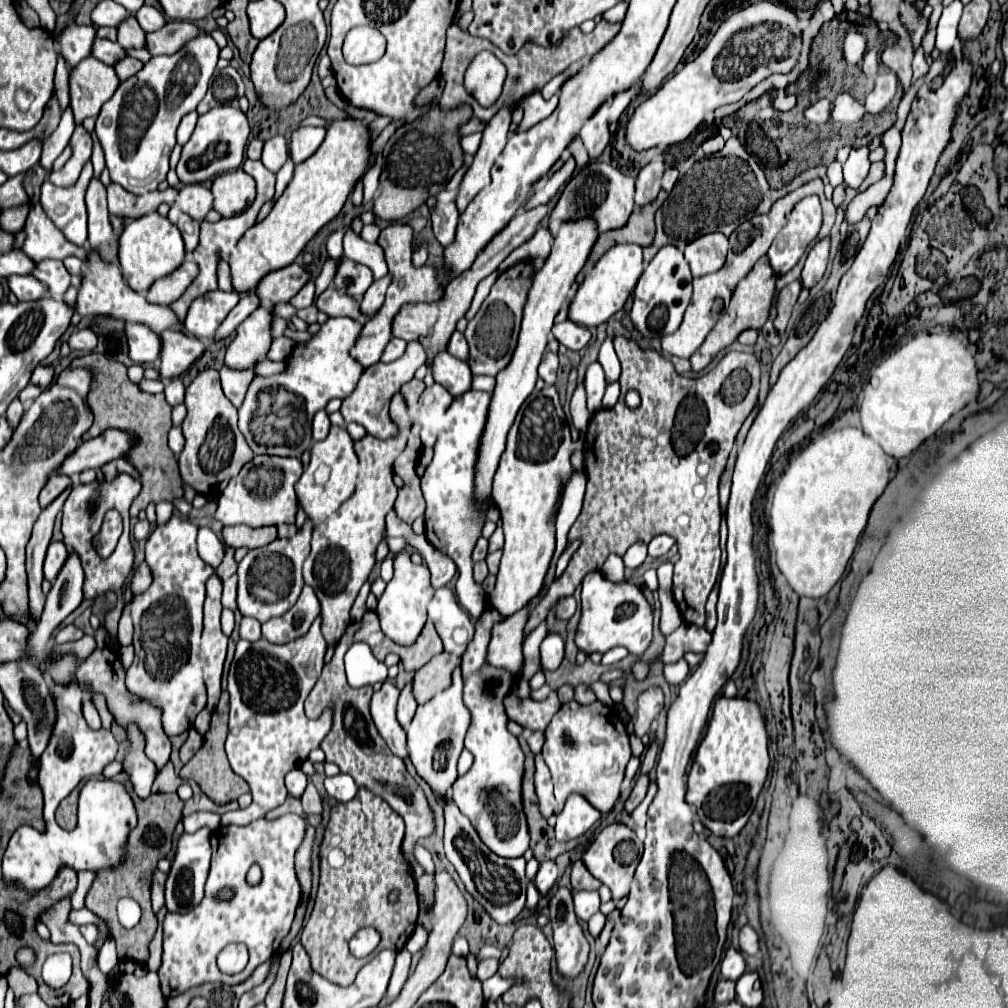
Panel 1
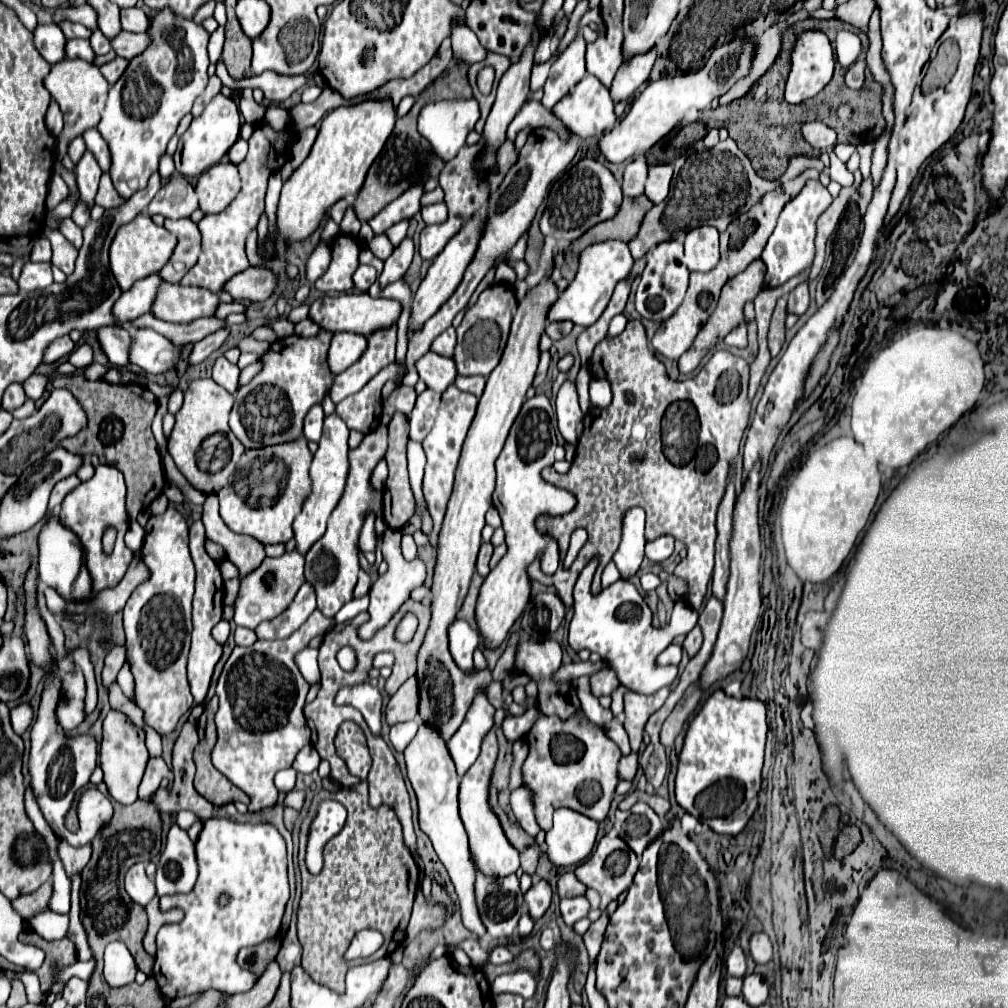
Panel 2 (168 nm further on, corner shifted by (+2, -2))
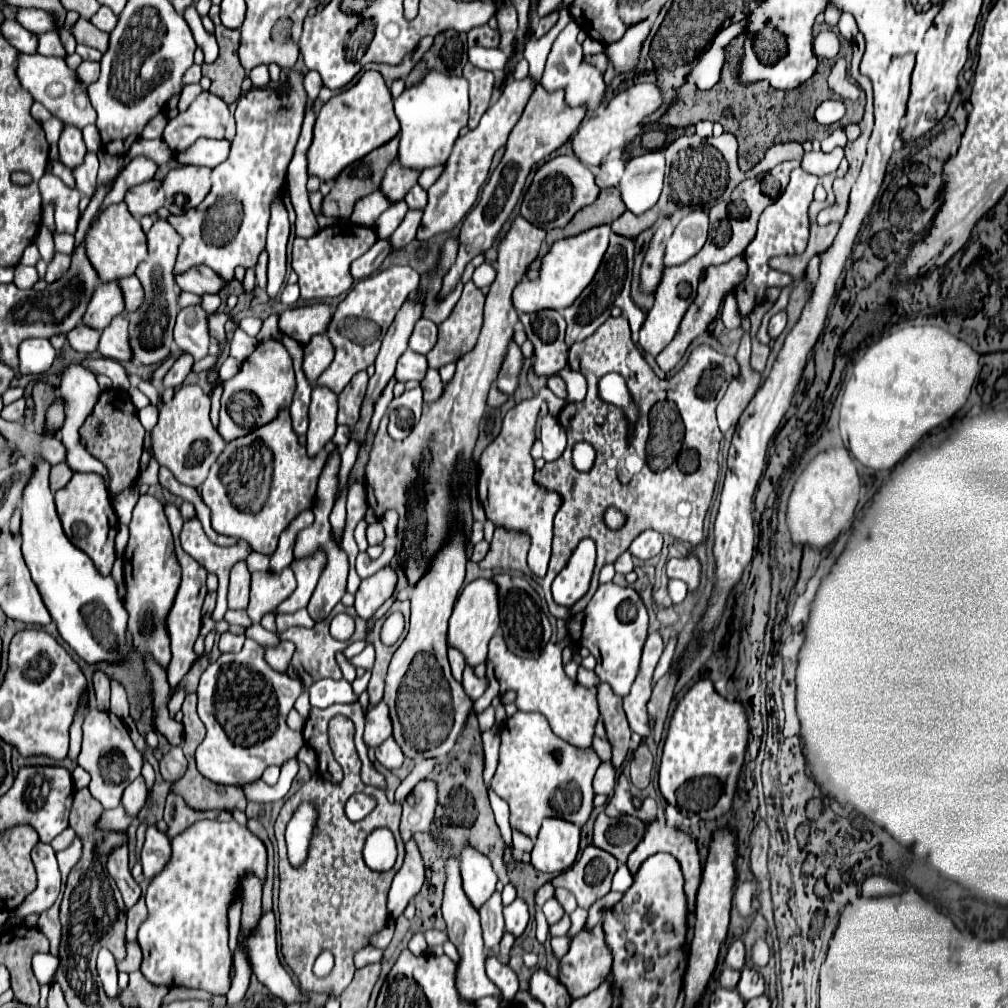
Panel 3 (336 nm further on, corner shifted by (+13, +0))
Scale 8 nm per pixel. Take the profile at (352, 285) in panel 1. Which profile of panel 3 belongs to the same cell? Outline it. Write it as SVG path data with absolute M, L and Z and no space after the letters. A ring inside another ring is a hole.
M379 238L371 250L367 250L361 258L357 258L353 264L351 264L351 274L355 280L363 280L367 276L371 276L373 272L379 270L381 262L385 260L385 256L391 252L391 242L389 238Z

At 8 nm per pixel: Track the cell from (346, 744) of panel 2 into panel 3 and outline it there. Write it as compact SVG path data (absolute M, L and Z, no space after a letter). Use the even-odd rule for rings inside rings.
M335 716L329 722L329 742L335 754L335 760L341 764L345 778L341 784L329 782L307 782L303 784L281 808L275 820L275 838L279 846L279 936L281 936L281 954L287 966L297 976L303 990L333 992L341 994L349 986L355 974L353 954L367 946L371 934L379 932L389 914L387 914L387 892L393 882L395 872L401 868L405 857L405 844L400 836L399 826L401 806L391 804L385 796L385 790L377 786L367 786L361 782L361 760L353 746L353 722L345 716ZM353 792L371 794L377 798L377 808L361 822L351 822L345 816L345 802ZM301 802L311 802L317 808L317 824L309 842L307 860L301 866L291 866L285 850L285 828L291 816L295 814ZM387 826L395 837L397 847L396 862L389 872L373 872L363 862L363 844L365 838L377 828ZM337 858L341 866L337 868ZM327 950L335 958L335 966L325 978L313 974L313 962L317 956Z

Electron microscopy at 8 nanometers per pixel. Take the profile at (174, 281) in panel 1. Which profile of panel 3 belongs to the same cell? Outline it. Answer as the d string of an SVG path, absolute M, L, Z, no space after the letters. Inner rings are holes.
M99 282L97 290L93 292L93 298L89 300L89 308L85 310L83 324L89 328L95 328L101 332L105 326L109 326L111 318L119 316L123 310L123 294L115 282Z

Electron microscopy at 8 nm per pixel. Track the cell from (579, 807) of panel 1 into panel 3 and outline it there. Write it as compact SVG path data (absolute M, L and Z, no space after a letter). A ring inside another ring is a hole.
M545 818L531 852L531 864L539 872L557 874L575 862L577 850L579 826L559 818Z

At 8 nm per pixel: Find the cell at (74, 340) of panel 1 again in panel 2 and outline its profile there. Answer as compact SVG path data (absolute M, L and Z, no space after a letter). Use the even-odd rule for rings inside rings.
M62 336L62 338L54 340L54 342L48 346L46 354L44 354L44 362L56 362L56 360L66 358L66 356L74 350L74 346L76 346L76 344L72 342L70 336Z

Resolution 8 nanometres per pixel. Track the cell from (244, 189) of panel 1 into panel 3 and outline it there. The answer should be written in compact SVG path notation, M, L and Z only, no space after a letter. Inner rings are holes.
M199 166L173 168L161 180L165 186L165 206L171 214L195 208L211 190L211 170Z

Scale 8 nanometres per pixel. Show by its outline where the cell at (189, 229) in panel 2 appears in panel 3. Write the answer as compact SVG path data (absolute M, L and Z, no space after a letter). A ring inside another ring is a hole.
M157 218L153 228L147 232L147 246L149 246L147 260L141 262L141 266L137 266L135 270L135 276L139 278L145 290L145 302L141 310L133 310L133 312L125 310L123 316L129 322L129 346L133 350L131 360L143 366L155 366L163 362L173 348L173 326L175 326L175 316L179 312L177 308L179 286L173 280L173 266L177 258L179 236L165 218Z

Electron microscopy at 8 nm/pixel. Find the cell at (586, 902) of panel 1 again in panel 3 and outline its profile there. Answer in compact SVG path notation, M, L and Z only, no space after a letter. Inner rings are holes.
M551 898L551 900L545 902L545 906L543 906L543 914L545 914L545 918L547 918L547 924L551 926L551 924L557 922L557 918L563 916L563 908L561 908L559 902L555 902L555 898Z

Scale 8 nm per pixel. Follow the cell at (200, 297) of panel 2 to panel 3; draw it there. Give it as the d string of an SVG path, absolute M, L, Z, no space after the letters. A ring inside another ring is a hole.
M129 276L129 278L119 278L117 284L121 286L121 294L125 294L125 308L137 310L143 302L143 290L139 280L135 276Z

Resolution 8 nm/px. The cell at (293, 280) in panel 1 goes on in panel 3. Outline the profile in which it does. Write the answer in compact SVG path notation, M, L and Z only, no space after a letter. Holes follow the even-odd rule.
M193 266L193 270L187 270L185 274L177 274L175 282L181 290L193 292L193 294L217 294L225 282L207 266Z

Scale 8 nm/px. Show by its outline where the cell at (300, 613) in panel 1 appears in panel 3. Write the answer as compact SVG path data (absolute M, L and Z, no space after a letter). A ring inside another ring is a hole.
M319 548L313 556L305 556L301 560L291 562L291 570L297 578L295 592L279 604L277 612L297 612L309 604L309 598L319 582L319 576L327 564L327 554Z

